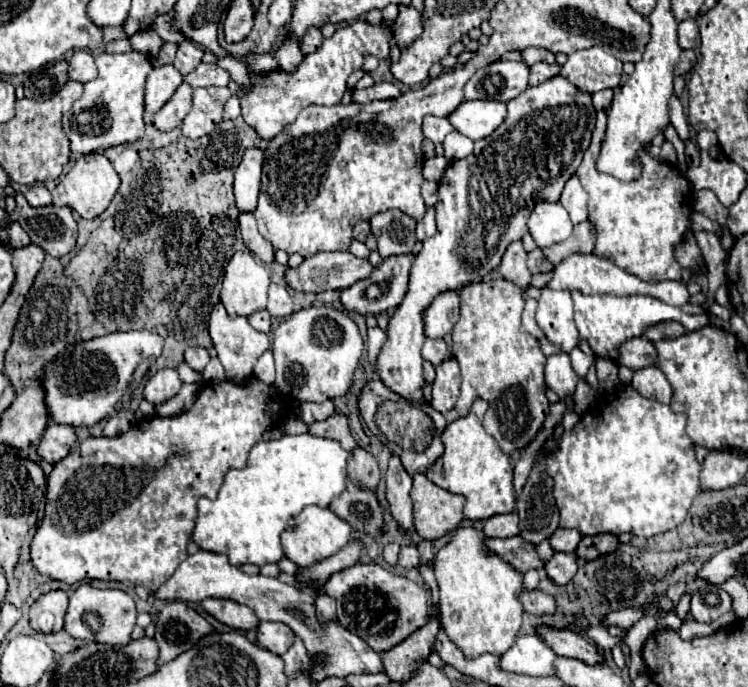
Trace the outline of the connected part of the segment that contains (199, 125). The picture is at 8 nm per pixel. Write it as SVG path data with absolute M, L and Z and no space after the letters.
M216 86L196 88L194 106L182 122L182 134L186 138L210 136L222 122L222 110L230 96L232 96L230 88L216 88Z

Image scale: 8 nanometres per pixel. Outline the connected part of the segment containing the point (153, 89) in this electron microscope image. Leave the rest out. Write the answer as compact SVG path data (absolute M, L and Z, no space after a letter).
M154 66L146 78L144 86L144 104L148 112L158 112L182 84L182 74L172 66Z

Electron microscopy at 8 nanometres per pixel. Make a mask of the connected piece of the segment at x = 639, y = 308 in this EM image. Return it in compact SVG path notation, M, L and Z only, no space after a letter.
M572 292L574 300L574 322L582 338L586 338L592 346L592 350L600 358L616 358L616 348L620 342L640 336L646 326L664 322L664 320L676 320L680 322L684 312L676 306L668 306L652 296L584 296Z

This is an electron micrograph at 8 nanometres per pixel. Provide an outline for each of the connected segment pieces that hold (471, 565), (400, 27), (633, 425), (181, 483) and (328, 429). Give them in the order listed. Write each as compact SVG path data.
M458 528L454 538L436 554L434 574L440 588L440 614L442 626L448 638L464 652L466 658L478 658L486 652L502 656L514 642L522 624L522 606L518 602L518 592L522 590L522 574L516 572L508 562L496 554L488 554L484 548L484 534L476 528Z
M400 6L400 14L394 22L394 38L400 50L408 48L422 34L422 16L414 6Z
M630 384L602 392L578 424L572 430L564 430L556 440L554 452L546 454L540 448L536 454L536 460L544 458L546 474L554 480L552 494L560 510L560 528L574 528L582 536L628 532L644 538L676 528L686 518L700 490L700 462L694 456L694 444L686 436L684 426L684 414L672 412L670 406L658 400L640 396Z
M252 378L248 386L236 386L224 380L220 384L206 384L194 406L178 416L152 416L114 438L88 436L64 460L54 464L48 476L44 520L30 546L34 568L66 584L90 578L130 582L154 592L188 556L186 544L192 538L198 498L216 498L226 472L246 466L250 448L282 416L280 400L282 396L258 378Z
M332 414L330 418L326 418L322 422L312 422L308 426L308 432L312 436L338 440L344 446L344 450L348 450L348 452L352 452L356 448L356 442L350 434L350 428L348 428L348 422L346 422L344 414Z

